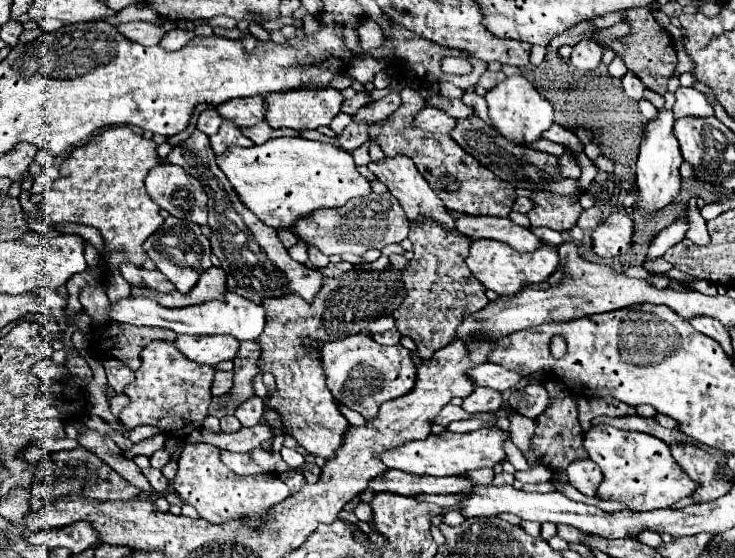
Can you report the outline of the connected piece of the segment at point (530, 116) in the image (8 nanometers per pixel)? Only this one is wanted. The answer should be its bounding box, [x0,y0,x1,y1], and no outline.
[486,76,554,142]

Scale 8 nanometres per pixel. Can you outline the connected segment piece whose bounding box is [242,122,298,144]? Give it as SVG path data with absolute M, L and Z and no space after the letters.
M258 122L258 124L250 126L250 128L244 128L242 134L248 136L254 144L264 144L264 142L268 142L268 140L272 140L272 138L280 138L280 136L298 136L298 132L288 130L288 128L274 130L274 128L270 128L266 122Z

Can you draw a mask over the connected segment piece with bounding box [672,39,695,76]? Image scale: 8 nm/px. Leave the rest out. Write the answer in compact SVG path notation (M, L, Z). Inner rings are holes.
M681 39L674 43L674 47L677 54L678 63L673 72L673 76L680 76L684 72L688 72L694 68L695 64L693 60L686 54Z

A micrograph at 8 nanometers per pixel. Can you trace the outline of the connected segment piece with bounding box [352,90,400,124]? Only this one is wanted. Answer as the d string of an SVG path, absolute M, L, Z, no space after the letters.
M390 92L388 96L384 96L382 100L374 102L374 104L368 104L368 106L362 106L354 116L352 116L352 122L368 122L368 124L374 124L374 122L380 122L384 120L386 116L390 116L396 108L400 106L400 94L398 92Z

